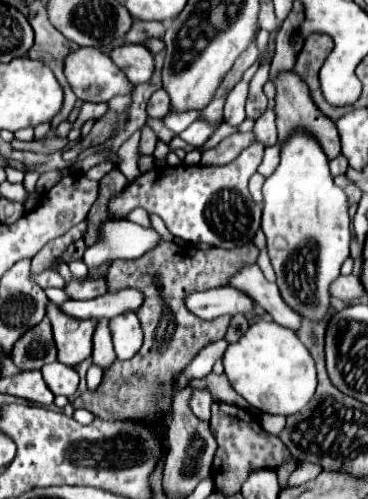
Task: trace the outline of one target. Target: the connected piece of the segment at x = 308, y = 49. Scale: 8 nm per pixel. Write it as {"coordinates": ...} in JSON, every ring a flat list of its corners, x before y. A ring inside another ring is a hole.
{"coordinates":[[313,32,305,38,305,46,303,50,297,54,297,64,295,64,295,72,307,82,309,90,311,90,311,96,313,96,313,102,319,106,319,110,329,116,331,120,337,120,339,116,345,114,343,108,339,106,331,106,323,92,321,92,321,86,319,86,319,68,321,64,325,62,327,54,333,50,333,40,327,36,327,34,319,34,319,32]]}

